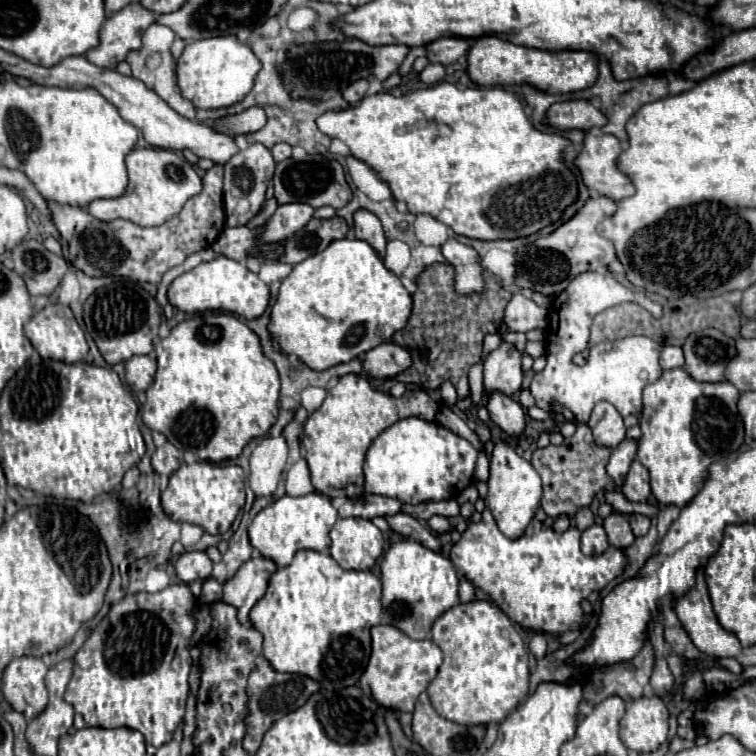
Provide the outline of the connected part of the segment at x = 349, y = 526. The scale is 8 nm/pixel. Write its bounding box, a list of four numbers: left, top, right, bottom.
[330,519,384,569]

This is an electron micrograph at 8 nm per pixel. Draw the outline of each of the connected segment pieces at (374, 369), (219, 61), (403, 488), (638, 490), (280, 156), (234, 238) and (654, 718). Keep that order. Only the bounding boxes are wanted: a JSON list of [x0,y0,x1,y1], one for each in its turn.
[[364,343,410,379],[176,35,260,109],[363,417,478,505],[622,459,650,503],[270,143,292,161],[212,203,314,263],[620,697,668,753]]

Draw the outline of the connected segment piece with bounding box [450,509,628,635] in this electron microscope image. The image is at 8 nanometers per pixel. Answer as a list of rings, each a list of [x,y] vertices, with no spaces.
[[[488,509],[482,511],[480,523],[468,525],[462,539],[452,547],[450,559],[460,575],[488,593],[520,627],[524,625],[550,635],[578,629],[584,617],[580,601],[592,591],[602,591],[628,563],[622,549],[616,547],[608,547],[602,555],[582,555],[580,531],[576,527],[556,533],[534,519],[520,539],[508,539],[502,535]]]

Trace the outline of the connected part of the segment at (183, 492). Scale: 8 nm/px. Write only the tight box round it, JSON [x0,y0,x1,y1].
[162,461,244,535]

